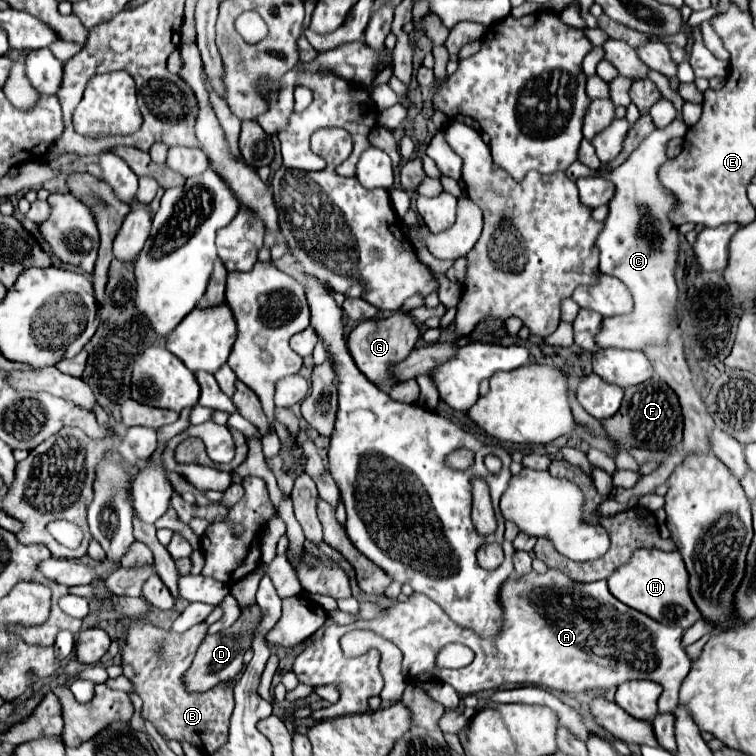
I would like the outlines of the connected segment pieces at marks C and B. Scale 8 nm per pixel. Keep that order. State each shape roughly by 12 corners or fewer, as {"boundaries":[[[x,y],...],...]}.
{"boundaries":[[[675,118],[619,168],[595,242],[635,300],[599,348],[665,346],[679,322],[677,198],[661,186]],[[143,598],[137,620],[123,648],[143,716],[169,740],[213,754],[227,742],[231,682],[189,694],[183,674],[207,634],[139,622]]]}

